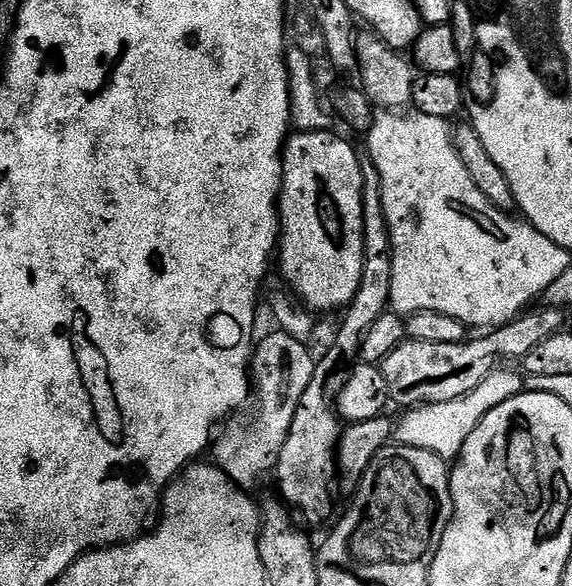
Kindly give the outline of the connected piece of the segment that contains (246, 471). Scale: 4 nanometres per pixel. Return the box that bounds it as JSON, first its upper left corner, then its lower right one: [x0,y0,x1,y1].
[212,330,317,493]

